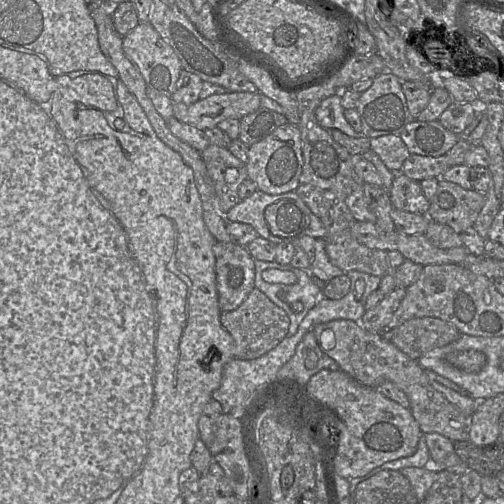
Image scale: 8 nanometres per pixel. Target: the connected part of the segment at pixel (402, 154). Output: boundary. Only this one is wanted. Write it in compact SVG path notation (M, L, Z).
M388 134L370 138L370 150L376 153L393 173L400 173L410 153L400 136Z

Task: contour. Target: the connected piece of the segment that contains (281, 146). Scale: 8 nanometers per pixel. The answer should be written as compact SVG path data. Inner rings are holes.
M289 123L280 126L261 141L251 145L245 165L248 178L257 185L258 190L268 195L296 191L303 169L302 142L298 126Z

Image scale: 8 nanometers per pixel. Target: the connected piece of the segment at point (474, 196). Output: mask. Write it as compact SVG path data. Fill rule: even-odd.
M438 179L437 191L430 200L427 216L431 221L447 225L460 234L473 227L484 203L485 193Z

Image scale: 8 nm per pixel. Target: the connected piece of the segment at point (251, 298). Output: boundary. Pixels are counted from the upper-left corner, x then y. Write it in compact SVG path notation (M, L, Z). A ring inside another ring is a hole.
M254 288L242 304L230 312L221 312L220 322L234 340L234 358L253 360L274 349L288 333L289 317L264 293Z

